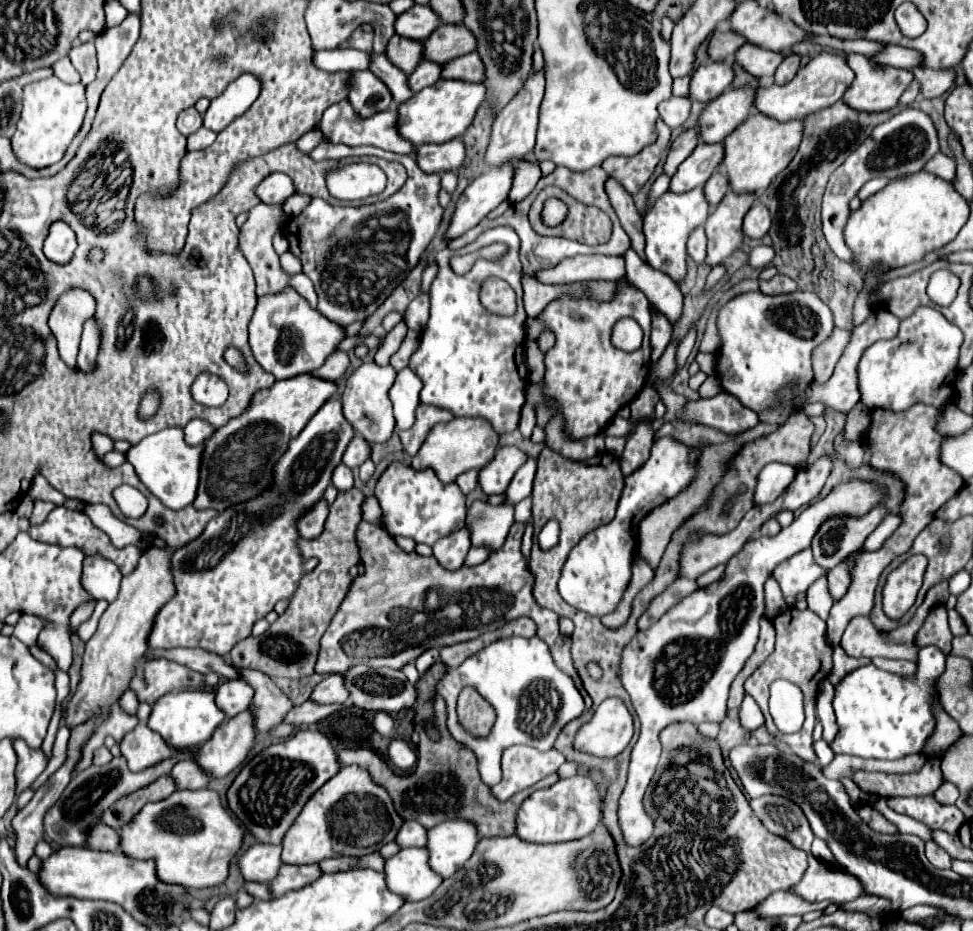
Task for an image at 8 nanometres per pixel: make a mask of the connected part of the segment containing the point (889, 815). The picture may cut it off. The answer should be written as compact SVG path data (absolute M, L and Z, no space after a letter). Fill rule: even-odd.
M879 797L873 804L873 807L876 808L888 821L893 823L900 833L917 835L924 841L932 840L932 830L930 828L904 814L894 812L888 807L886 798Z

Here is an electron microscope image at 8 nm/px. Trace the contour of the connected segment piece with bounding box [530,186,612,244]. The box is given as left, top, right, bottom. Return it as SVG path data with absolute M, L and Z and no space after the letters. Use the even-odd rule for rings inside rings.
M546 186L536 196L536 200L530 206L530 224L534 232L538 232L540 236L562 236L562 238L578 240L580 244L604 244L610 238L610 230L612 230L610 218L602 210L578 202L576 198L572 198L570 194L566 194L556 186ZM552 196L564 200L570 208L566 222L562 222L556 228L548 228L540 220L542 204L546 198L552 198Z

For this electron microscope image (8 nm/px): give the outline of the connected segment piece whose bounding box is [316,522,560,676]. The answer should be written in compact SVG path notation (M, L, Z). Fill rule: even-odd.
M360 522L356 540L364 574L352 580L322 642L316 672L340 674L348 666L368 662L372 668L400 670L428 648L442 648L472 640L506 622L526 616L536 624L536 636L548 646L560 636L558 616L536 604L532 596L534 574L520 552L524 524L516 522L504 546L472 568L444 570L432 556L402 552L394 538L370 522Z

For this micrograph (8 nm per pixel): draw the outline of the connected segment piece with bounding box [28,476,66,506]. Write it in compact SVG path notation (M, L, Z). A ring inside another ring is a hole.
M36 476L36 478L32 480L32 486L30 486L30 490L28 490L28 498L30 498L32 502L38 502L38 500L54 502L56 506L64 504L64 500L66 500L66 496L60 494L56 488L52 488L52 486L48 484L48 480L44 480L42 476Z

